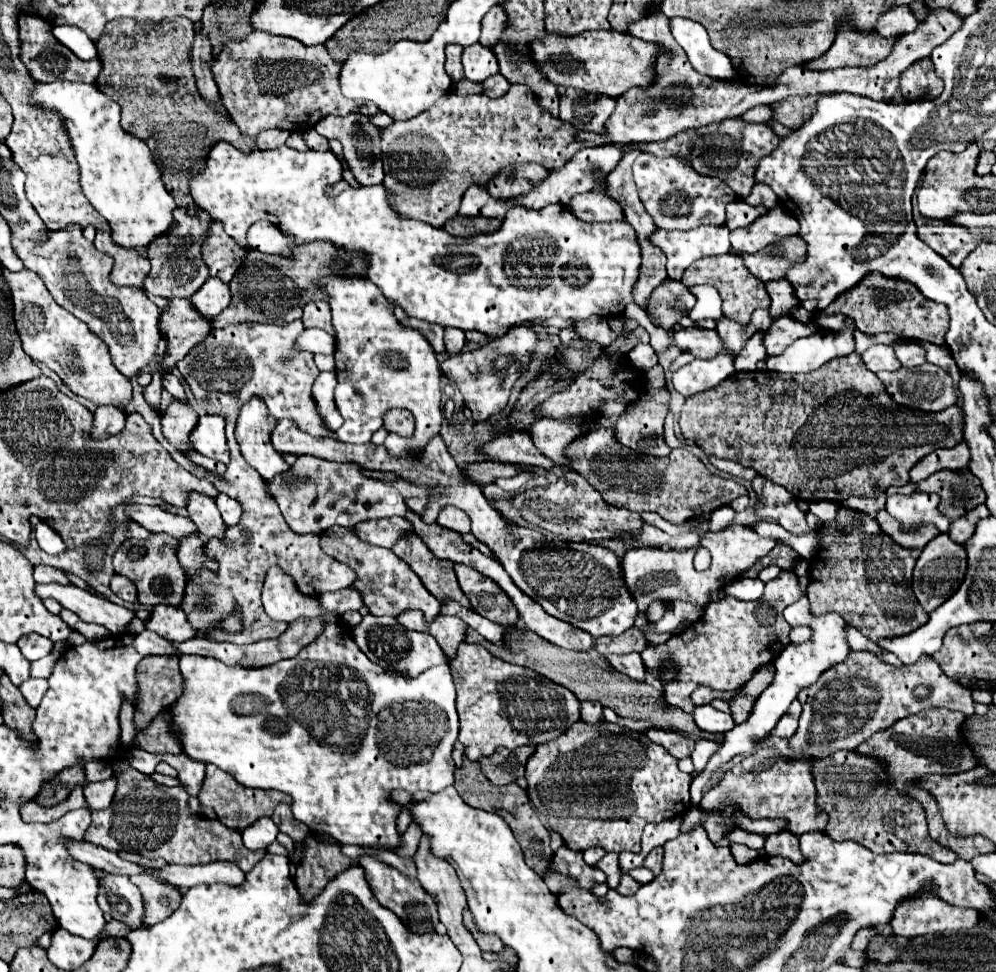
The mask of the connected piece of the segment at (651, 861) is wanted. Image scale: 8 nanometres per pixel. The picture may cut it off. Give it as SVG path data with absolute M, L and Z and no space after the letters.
M656 847L650 851L650 855L644 859L644 867L650 869L654 875L660 875L662 871L662 857L664 857L664 849Z

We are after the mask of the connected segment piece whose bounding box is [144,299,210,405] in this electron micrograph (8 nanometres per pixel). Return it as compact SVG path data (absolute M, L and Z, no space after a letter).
M168 299L168 309L162 309L160 319L158 319L158 329L166 341L166 353L160 359L160 369L152 371L152 381L150 385L144 387L144 399L150 405L158 405L160 403L160 391L162 391L162 377L166 373L170 373L174 369L174 365L194 347L198 345L198 341L202 341L202 337L206 337L206 333L210 333L210 321L202 321L202 317L198 317L198 313L194 313L192 305L188 299Z

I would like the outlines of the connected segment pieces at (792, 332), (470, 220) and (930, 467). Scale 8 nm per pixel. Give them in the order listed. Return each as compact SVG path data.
M784 315L774 321L774 325L764 335L764 347L766 357L780 355L790 343L794 343L800 337L806 337L816 331L814 323L798 323L790 315Z
M452 217L450 223L446 221L444 223L444 229L450 233L450 235L456 235L456 237L472 237L472 235L478 235L478 233L486 233L486 231L492 231L492 229L498 229L500 221L498 219L486 219L486 217Z
M960 441L952 449L936 449L934 453L930 453L922 461L918 461L918 465L914 465L914 469L910 471L910 481L918 483L918 481L926 479L928 475L932 475L940 469L960 471L960 469L966 469L968 465L970 465L968 443Z

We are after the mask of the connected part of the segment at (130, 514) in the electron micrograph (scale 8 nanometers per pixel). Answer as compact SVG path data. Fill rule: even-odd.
M126 505L124 507L126 517L138 525L142 525L144 529L148 529L150 533L168 533L172 537L182 537L186 533L198 533L196 525L192 523L192 519L186 517L178 517L172 513L162 511L160 507L150 507L150 505Z

